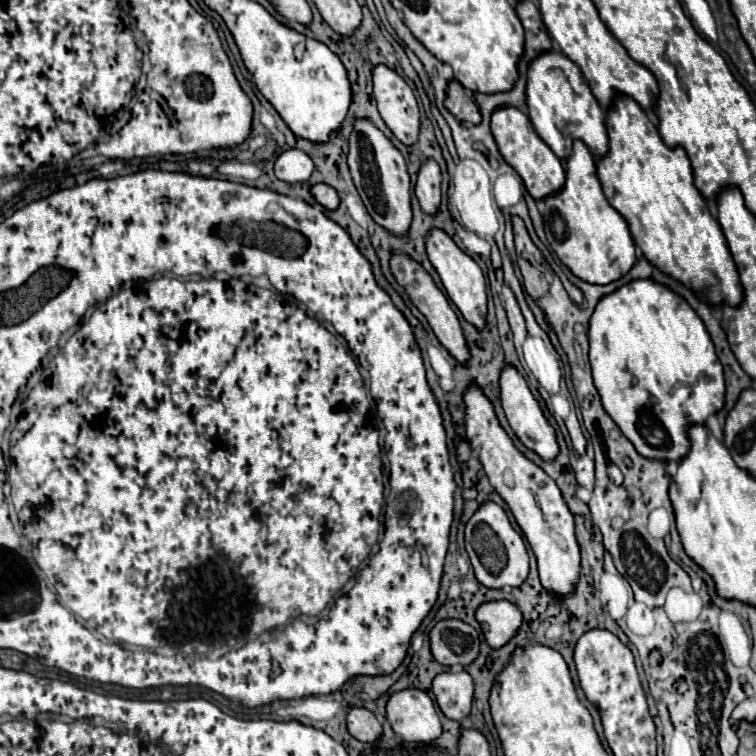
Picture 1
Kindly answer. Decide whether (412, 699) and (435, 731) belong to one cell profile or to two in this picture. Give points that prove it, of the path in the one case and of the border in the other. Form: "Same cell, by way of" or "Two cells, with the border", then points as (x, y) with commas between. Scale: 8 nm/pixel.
Same cell, by way of (419, 718)

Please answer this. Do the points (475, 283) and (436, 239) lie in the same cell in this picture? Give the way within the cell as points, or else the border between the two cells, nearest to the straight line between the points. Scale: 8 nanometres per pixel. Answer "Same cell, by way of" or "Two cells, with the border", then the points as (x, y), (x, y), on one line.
Same cell, by way of (458, 257)

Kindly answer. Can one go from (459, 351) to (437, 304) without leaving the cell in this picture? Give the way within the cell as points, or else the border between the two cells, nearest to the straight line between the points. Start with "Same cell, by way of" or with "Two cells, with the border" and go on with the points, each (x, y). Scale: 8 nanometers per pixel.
Same cell, by way of (447, 328)

